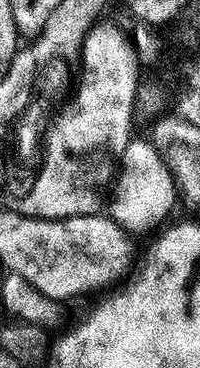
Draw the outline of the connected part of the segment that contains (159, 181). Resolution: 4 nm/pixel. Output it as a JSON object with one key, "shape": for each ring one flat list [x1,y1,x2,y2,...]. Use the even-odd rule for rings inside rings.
{"shape":[[131,141,119,161,106,205,107,214,126,232,136,233,162,220,165,222,167,220,165,217,171,211,176,199,178,200,178,192,174,177,157,149,148,141,144,143]]}

